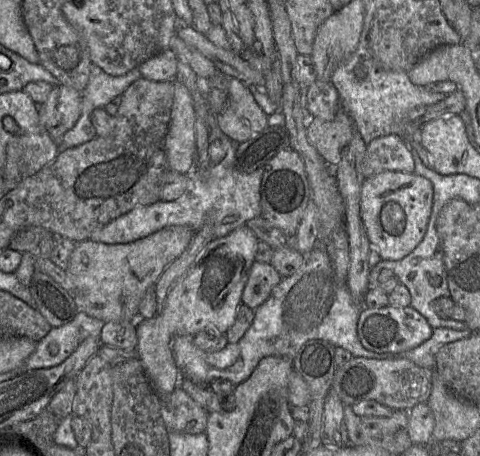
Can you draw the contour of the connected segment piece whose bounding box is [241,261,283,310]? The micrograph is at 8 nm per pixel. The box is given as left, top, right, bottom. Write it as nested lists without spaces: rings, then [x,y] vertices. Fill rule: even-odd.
[[[255,261],[243,289],[241,302],[255,310],[269,298],[282,278],[271,263]]]

